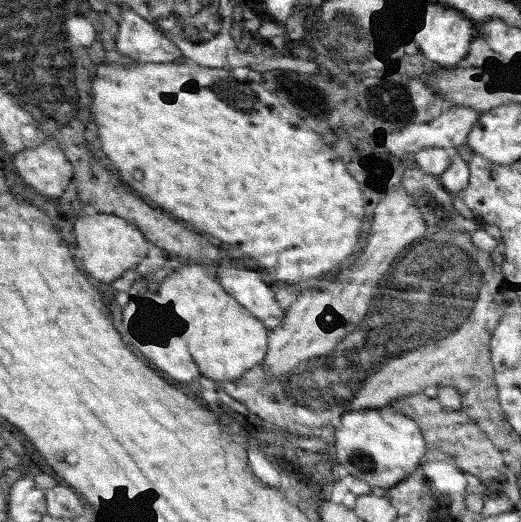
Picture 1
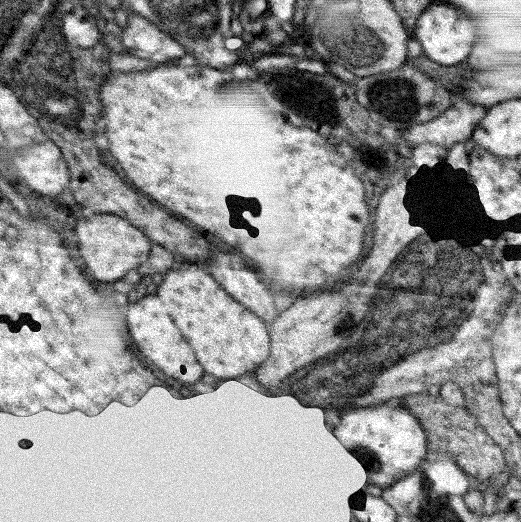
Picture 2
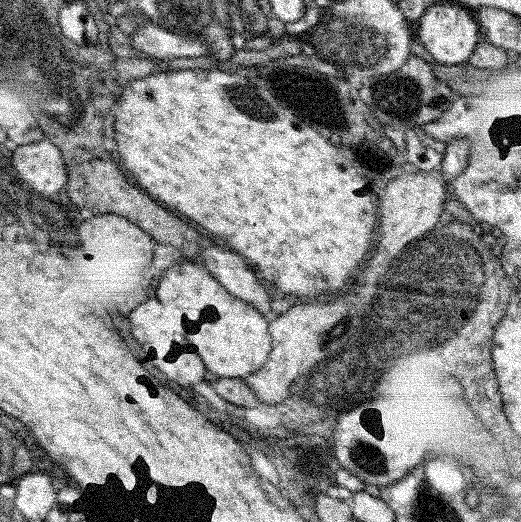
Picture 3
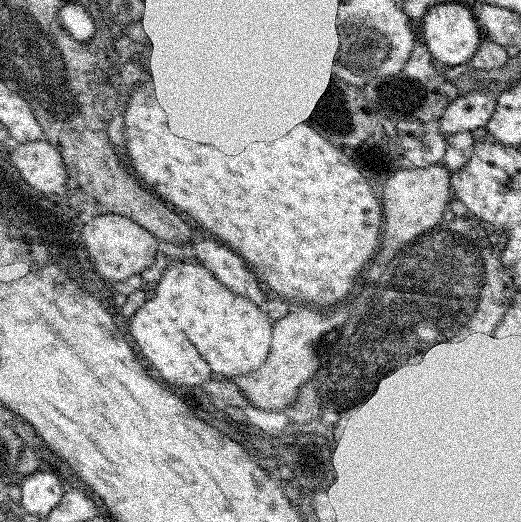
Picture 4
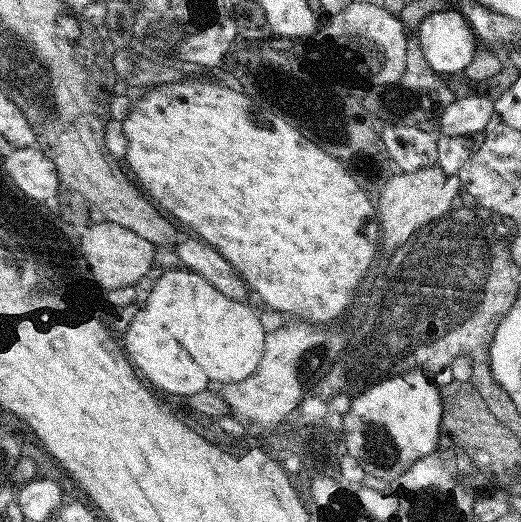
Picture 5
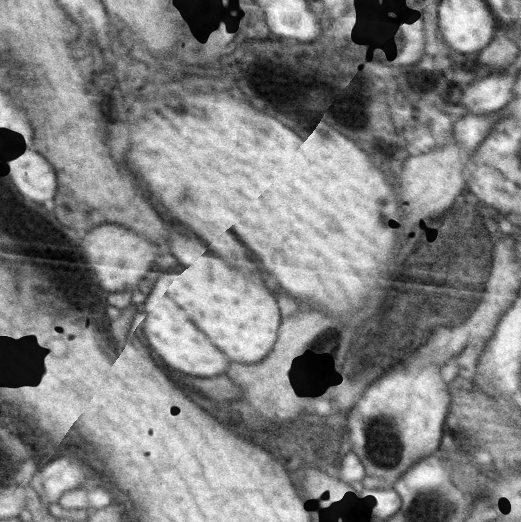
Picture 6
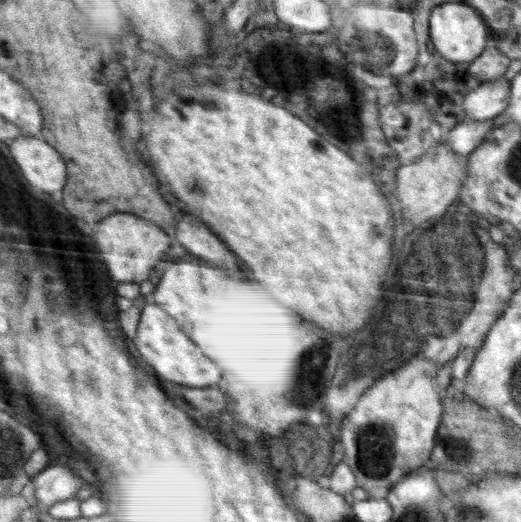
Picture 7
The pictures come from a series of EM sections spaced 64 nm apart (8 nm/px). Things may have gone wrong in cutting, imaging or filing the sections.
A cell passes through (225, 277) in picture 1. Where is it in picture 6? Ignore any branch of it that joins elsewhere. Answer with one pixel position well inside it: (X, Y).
(191, 253)

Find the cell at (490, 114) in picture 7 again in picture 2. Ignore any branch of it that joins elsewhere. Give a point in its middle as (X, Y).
(456, 126)

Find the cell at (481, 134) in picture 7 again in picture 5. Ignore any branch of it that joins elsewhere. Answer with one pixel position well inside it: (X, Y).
(453, 151)

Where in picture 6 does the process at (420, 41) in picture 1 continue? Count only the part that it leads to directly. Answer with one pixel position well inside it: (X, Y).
(468, 27)

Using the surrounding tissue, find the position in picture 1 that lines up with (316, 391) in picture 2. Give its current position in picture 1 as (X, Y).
(316, 391)

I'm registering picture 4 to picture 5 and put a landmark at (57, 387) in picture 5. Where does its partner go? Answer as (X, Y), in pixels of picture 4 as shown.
(64, 379)

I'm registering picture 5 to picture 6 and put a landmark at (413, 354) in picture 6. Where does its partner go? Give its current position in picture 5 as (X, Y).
(411, 356)

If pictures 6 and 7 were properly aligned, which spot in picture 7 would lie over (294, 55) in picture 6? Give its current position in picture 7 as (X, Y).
(303, 45)

